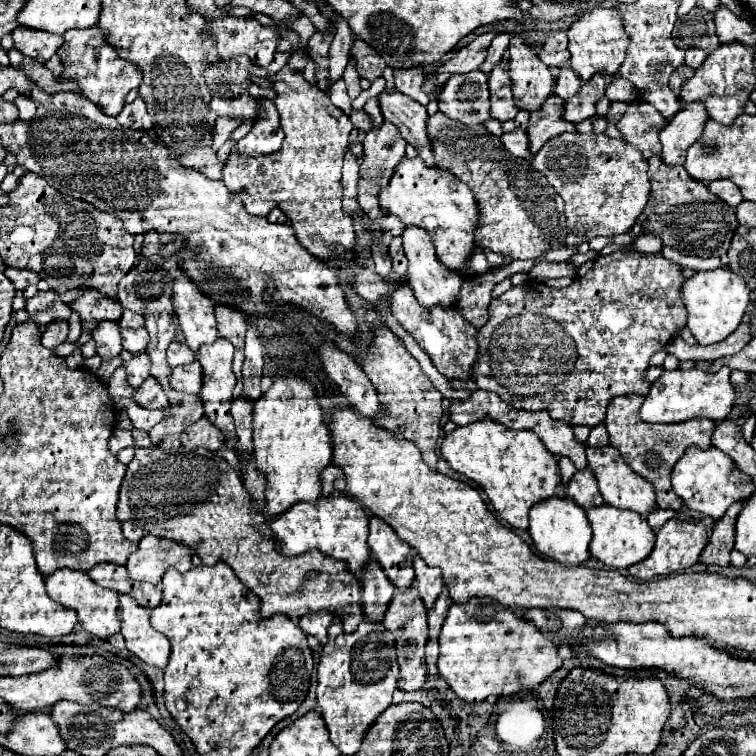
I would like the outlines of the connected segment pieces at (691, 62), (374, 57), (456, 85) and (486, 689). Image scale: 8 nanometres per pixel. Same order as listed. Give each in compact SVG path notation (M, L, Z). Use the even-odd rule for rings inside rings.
M688 48L688 50L686 50L686 60L684 60L684 64L696 70L696 68L702 66L702 62L706 60L706 56L708 56L706 50L700 50L700 48Z
M361 39L354 41L351 54L356 56L357 71L362 78L376 80L382 76L382 70L386 66L385 60L373 48Z
M472 70L464 76L452 76L448 86L440 90L440 112L450 120L466 126L482 124L490 118L488 76L482 70Z
M470 600L468 604L450 606L440 632L438 670L462 700L484 702L490 696L530 692L562 668L558 646L536 632L534 624L520 618L496 600Z

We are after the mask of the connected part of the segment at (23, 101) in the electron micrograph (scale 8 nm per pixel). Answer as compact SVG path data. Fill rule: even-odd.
M20 95L14 103L18 108L20 120L28 121L34 118L37 108L32 100Z

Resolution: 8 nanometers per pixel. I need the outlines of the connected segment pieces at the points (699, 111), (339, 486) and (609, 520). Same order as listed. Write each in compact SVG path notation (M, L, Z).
M692 104L692 108L680 110L672 122L660 130L660 158L670 166L684 164L686 150L702 136L706 120L708 112L704 112L704 104Z
M328 466L324 472L322 472L322 484L324 484L324 490L322 494L324 496L330 496L332 492L344 492L344 476L342 472L336 468L336 466Z
M604 504L600 508L590 508L586 514L588 514L590 526L594 530L594 538L590 542L590 554L596 560L604 562L610 568L624 570L624 568L638 564L650 556L654 542L656 542L656 534L640 514L612 508L608 504Z

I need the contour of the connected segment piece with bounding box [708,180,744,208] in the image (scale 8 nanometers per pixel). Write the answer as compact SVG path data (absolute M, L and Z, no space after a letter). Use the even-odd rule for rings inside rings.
M714 180L712 184L708 184L708 190L712 194L716 194L722 202L726 202L728 206L736 208L744 198L740 196L740 190L730 182L730 180Z

